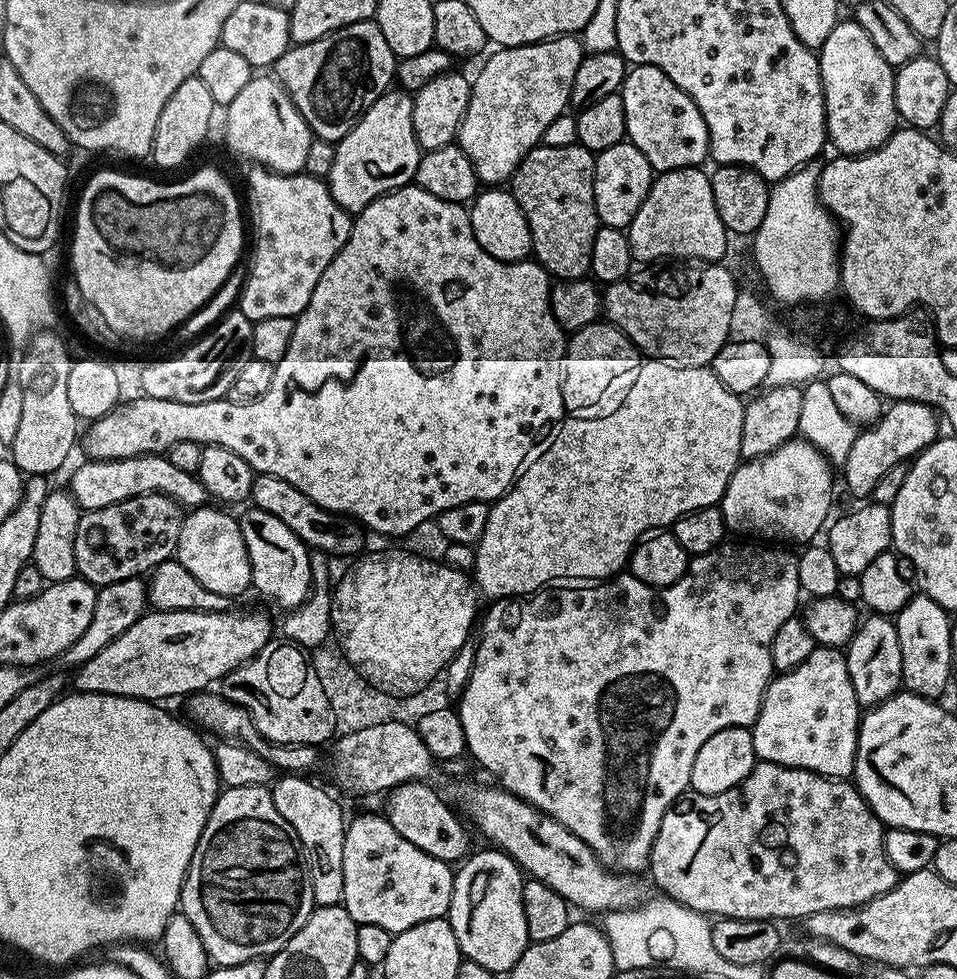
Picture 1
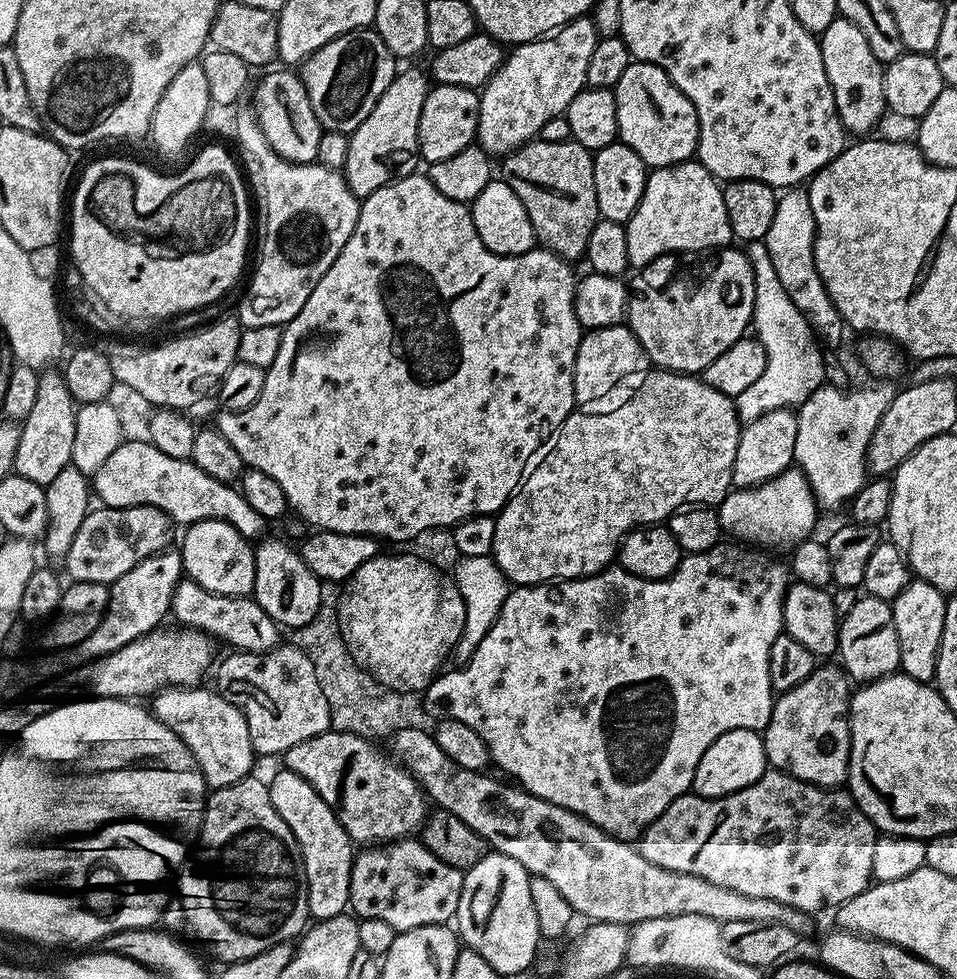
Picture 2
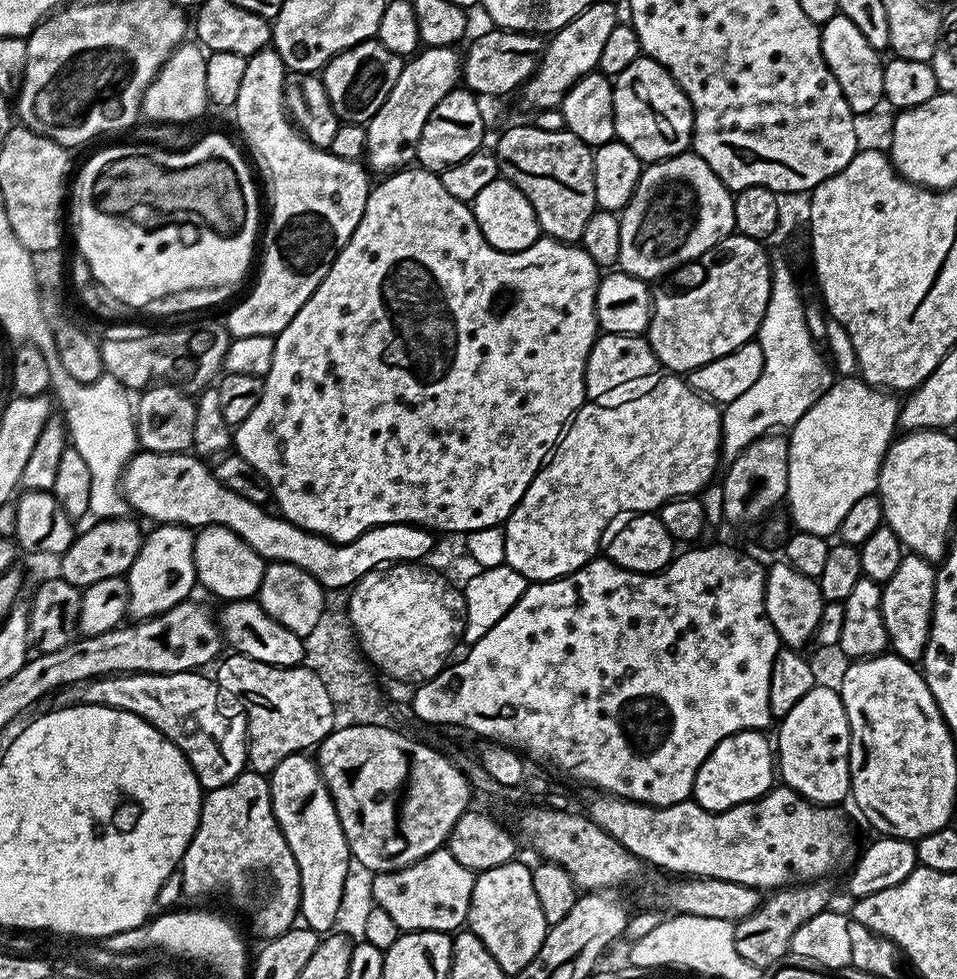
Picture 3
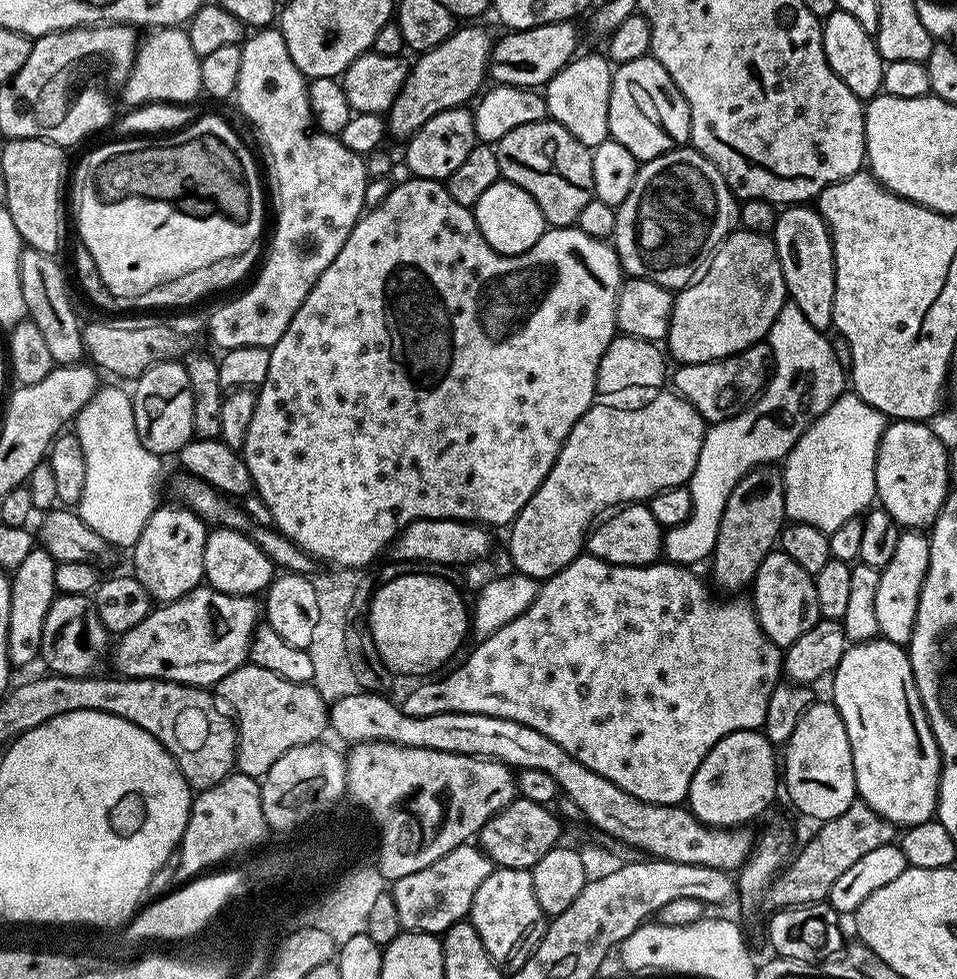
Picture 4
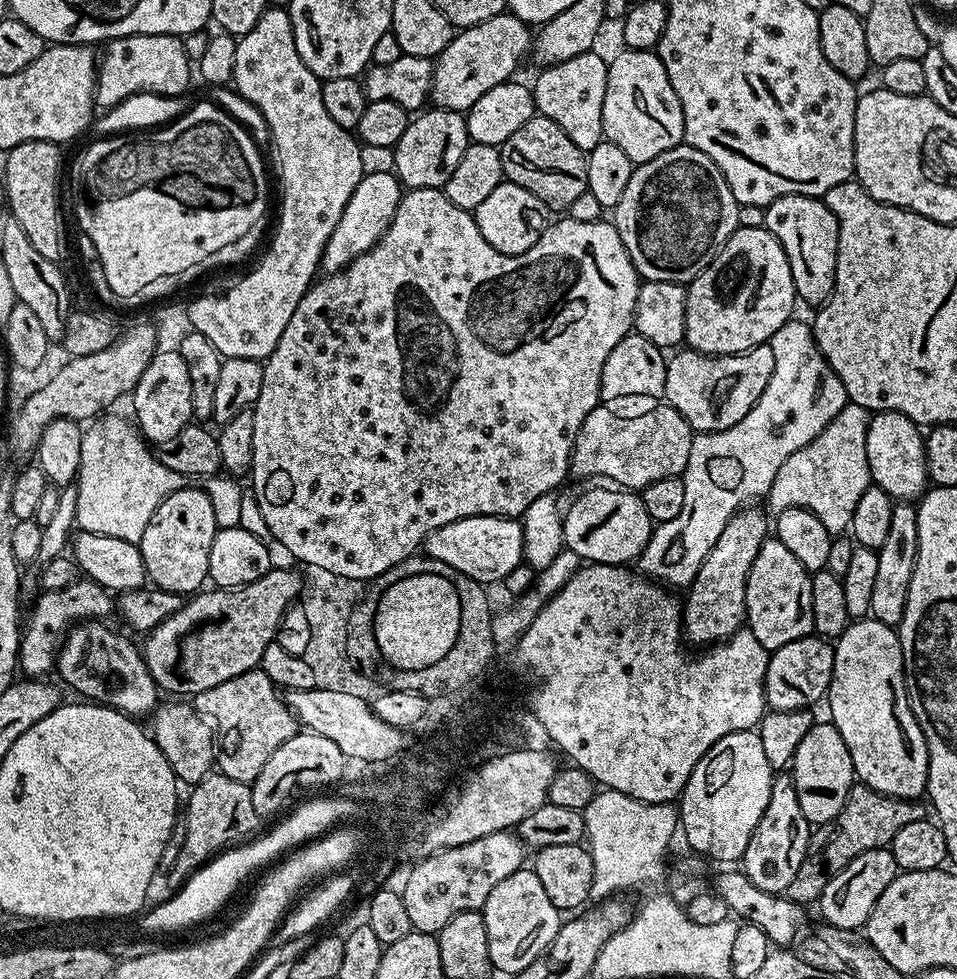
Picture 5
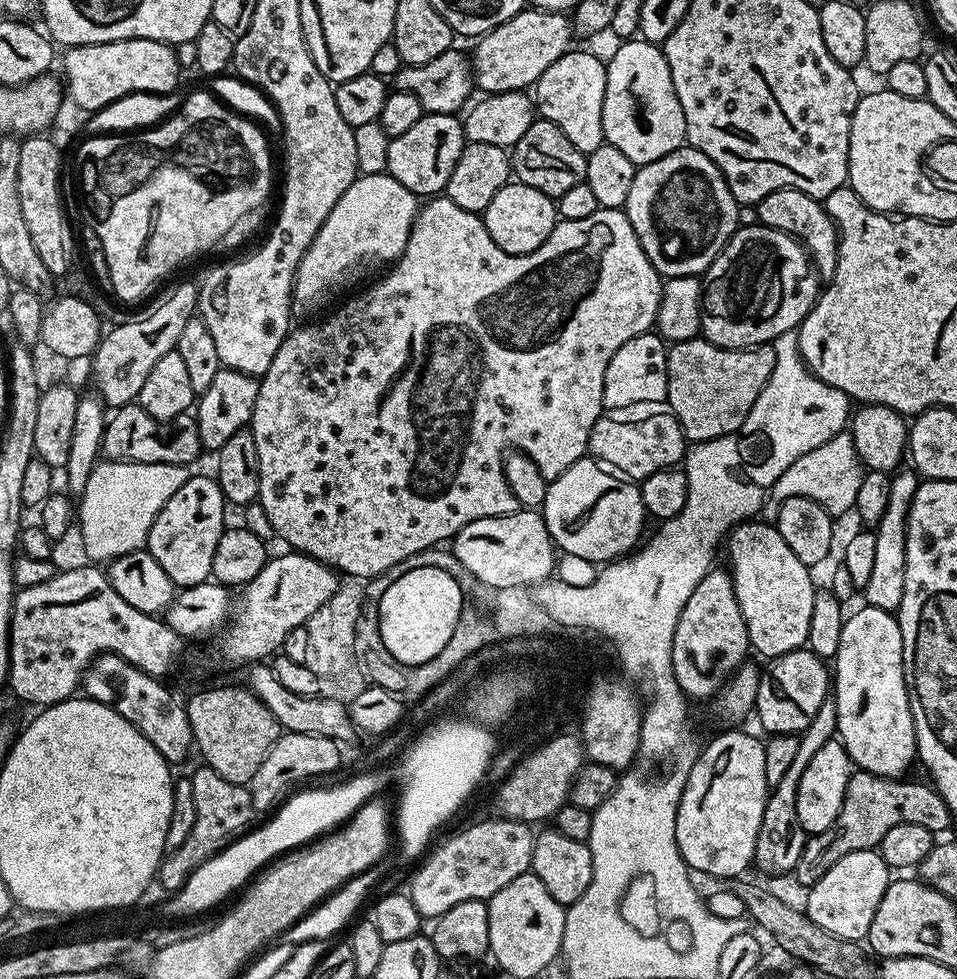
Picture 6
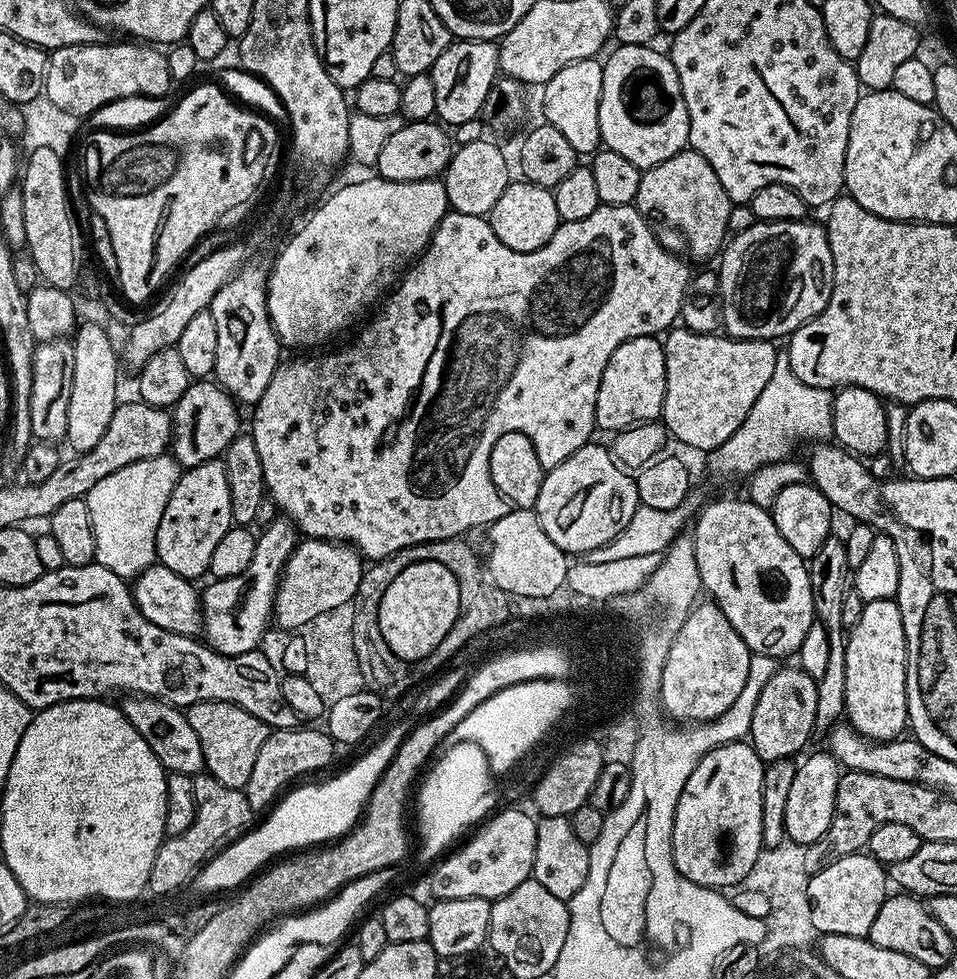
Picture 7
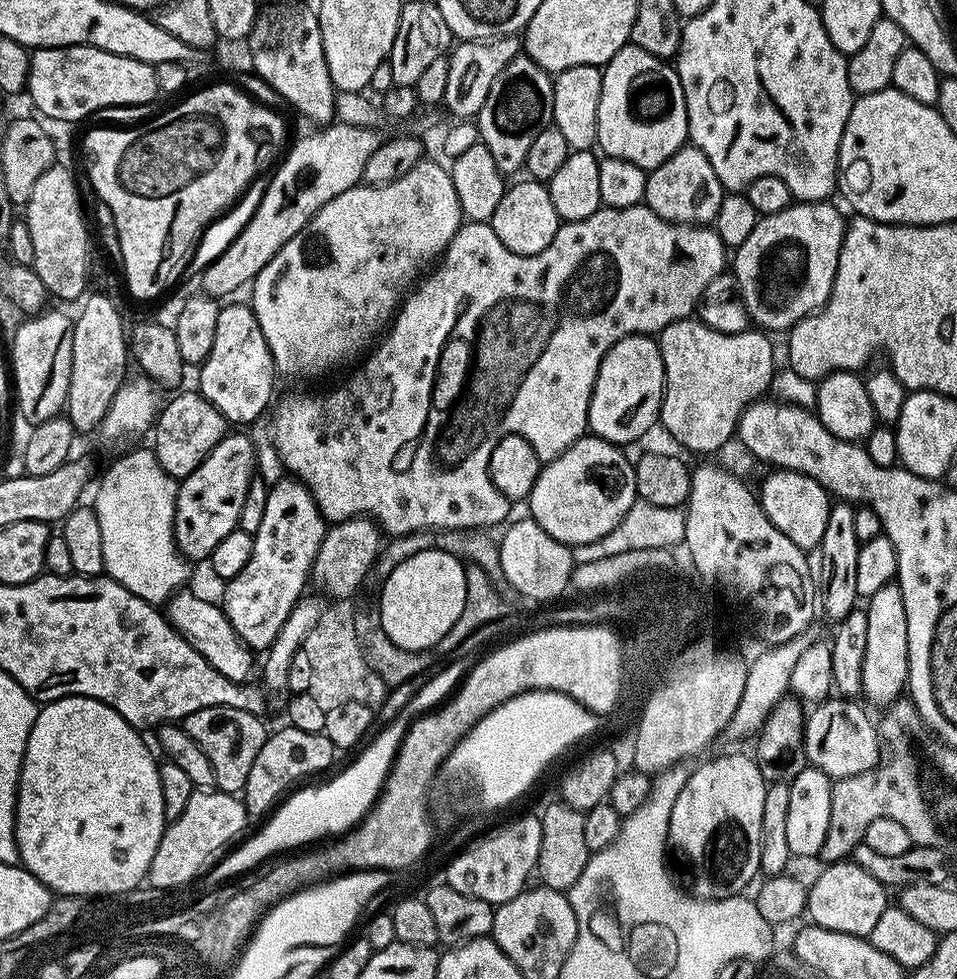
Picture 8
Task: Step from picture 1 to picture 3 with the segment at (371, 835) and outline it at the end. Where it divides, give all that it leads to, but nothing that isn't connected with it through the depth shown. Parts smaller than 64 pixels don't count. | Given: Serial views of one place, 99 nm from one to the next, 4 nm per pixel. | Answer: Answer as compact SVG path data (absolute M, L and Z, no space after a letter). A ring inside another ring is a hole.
M447 847L439 848L434 854L406 866L402 870L393 872L377 872L371 877L372 901L375 907L386 910L394 922L398 922L401 933L406 932L447 932L455 933L465 927L470 910L470 894L474 894L474 882L477 873L471 872L454 854L448 852Z

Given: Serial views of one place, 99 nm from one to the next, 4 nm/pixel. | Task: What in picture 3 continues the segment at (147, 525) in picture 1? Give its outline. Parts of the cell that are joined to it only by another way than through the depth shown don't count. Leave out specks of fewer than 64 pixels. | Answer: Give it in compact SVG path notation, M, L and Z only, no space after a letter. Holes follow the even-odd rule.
M132 518L96 520L85 532L81 531L71 546L58 558L59 579L83 590L94 586L94 582L102 582L102 578L124 576L130 570L134 558L138 558L144 538L145 533L140 532Z

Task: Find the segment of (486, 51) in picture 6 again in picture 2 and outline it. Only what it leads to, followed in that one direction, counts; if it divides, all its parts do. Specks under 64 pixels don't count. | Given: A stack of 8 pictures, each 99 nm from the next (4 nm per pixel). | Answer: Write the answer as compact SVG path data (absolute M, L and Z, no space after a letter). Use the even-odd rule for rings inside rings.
M416 68L397 71L390 86L386 86L386 94L382 94L374 110L370 110L366 122L349 135L350 154L346 154L342 175L357 198L374 194L374 190L382 190L391 180L411 176L417 171L416 164L421 163L418 122L430 87L429 77L425 73L424 76Z

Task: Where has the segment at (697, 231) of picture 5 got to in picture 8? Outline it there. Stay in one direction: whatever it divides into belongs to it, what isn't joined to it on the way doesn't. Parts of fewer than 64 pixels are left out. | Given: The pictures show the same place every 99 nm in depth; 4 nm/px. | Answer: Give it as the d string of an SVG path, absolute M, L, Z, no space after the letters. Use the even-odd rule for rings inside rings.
M685 146L648 172L644 203L658 218L669 220L671 224L708 226L715 221L724 196L724 187L718 182L718 174L714 174L714 166L710 166L706 154Z

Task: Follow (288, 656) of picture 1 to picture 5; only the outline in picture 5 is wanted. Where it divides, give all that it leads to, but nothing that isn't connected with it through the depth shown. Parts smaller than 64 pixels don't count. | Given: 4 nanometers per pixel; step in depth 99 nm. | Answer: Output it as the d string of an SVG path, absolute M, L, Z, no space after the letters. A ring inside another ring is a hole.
M259 667L238 674L210 690L202 690L197 696L191 697L190 703L201 716L214 725L215 767L226 778L234 778L234 782L242 782L249 786L258 778L258 774L262 774L262 766L266 766L270 754L274 754L274 750L278 750L282 742L290 742L290 738L294 738L298 731L296 715L288 707L288 701L282 695L281 689L277 688L272 679Z

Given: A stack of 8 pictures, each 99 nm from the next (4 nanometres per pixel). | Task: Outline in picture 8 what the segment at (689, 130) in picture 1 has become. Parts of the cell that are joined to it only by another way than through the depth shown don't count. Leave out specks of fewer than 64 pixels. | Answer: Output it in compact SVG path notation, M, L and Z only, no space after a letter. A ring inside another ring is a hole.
M629 43L602 68L602 98L598 98L598 134L596 143L604 156L634 162L634 166L651 170L688 140L688 115L682 82L669 61L646 54Z

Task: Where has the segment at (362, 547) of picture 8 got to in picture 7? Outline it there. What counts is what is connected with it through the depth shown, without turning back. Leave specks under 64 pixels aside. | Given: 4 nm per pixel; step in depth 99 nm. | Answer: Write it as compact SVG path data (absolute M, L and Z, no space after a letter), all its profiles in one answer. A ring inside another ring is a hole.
M301 539L280 573L280 585L276 588L276 601L272 607L275 627L304 630L318 614L326 614L326 610L334 610L334 606L352 604L365 567L360 553L350 544Z

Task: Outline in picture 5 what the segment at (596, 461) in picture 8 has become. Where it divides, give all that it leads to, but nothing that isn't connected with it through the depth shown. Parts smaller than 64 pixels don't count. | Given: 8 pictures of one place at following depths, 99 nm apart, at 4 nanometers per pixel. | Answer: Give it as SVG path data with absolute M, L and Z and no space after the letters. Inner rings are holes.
M604 486L608 488L588 488L576 501L573 502L569 508L566 508L566 511L563 513L564 517L564 548L567 551L578 554L581 558L581 561L591 562L594 564L619 564L621 566L628 566L632 563L639 561L642 550L646 546L646 542L650 537L652 537L652 530L654 527L654 521L650 518L650 514L646 514L646 506L644 505L643 499L635 491L632 490L617 490L612 486Z

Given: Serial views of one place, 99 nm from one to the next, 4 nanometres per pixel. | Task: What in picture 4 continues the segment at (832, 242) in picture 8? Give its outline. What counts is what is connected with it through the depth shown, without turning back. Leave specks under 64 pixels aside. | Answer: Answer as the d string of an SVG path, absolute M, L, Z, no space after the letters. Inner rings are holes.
M733 230L707 261L698 279L675 293L666 337L667 355L671 359L673 356L677 365L714 362L727 356L735 356L737 352L746 350L752 344L759 344L767 337L771 324L778 318L779 311L787 300L786 282L782 278L782 266L778 262L771 235Z

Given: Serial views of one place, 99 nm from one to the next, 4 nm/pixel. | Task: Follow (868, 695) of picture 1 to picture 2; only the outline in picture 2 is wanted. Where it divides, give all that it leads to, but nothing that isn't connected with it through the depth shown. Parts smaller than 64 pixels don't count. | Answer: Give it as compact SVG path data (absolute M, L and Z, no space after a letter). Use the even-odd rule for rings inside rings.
M864 594L854 602L850 614L846 614L840 620L839 656L843 671L856 682L877 680L879 676L891 676L899 669L898 630L894 630L894 614L889 601Z

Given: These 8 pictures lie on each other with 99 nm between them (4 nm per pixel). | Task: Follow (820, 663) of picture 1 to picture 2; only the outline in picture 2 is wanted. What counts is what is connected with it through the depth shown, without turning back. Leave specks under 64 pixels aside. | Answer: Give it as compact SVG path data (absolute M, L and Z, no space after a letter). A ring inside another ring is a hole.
M818 666L806 682L798 682L794 690L779 693L772 705L770 722L762 733L769 765L775 771L817 784L819 788L839 788L848 778L852 741L848 727L850 680L836 668Z

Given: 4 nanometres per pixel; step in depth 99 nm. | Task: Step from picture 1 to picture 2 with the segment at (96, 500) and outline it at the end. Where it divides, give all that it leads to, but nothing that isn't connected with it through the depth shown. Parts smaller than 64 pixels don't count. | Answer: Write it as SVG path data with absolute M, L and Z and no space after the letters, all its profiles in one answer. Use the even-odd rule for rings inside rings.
M125 439L106 458L106 462L90 480L90 488L105 508L125 508L126 506L154 506L172 519L173 525L187 526L203 520L221 520L234 530L238 530L249 542L265 535L266 521L239 490L239 487L218 482L210 478L206 470L198 470L191 459L170 458L162 454L147 439Z

